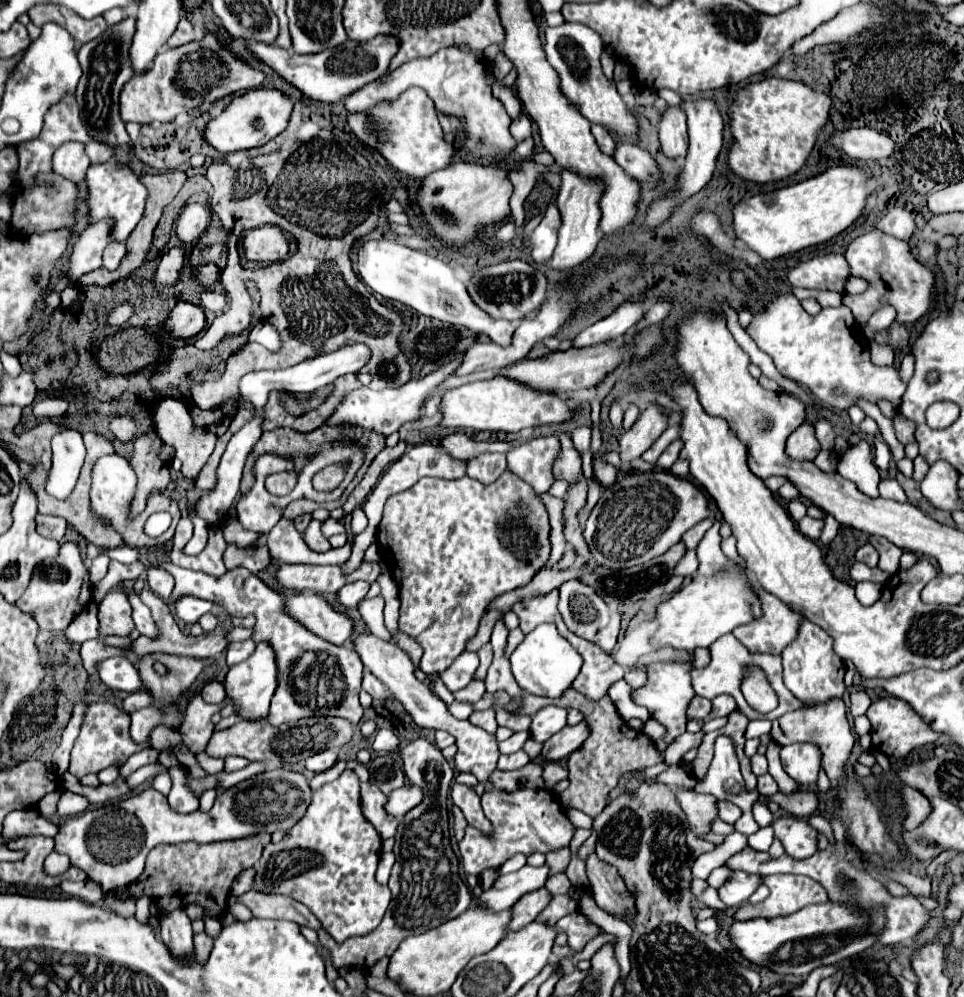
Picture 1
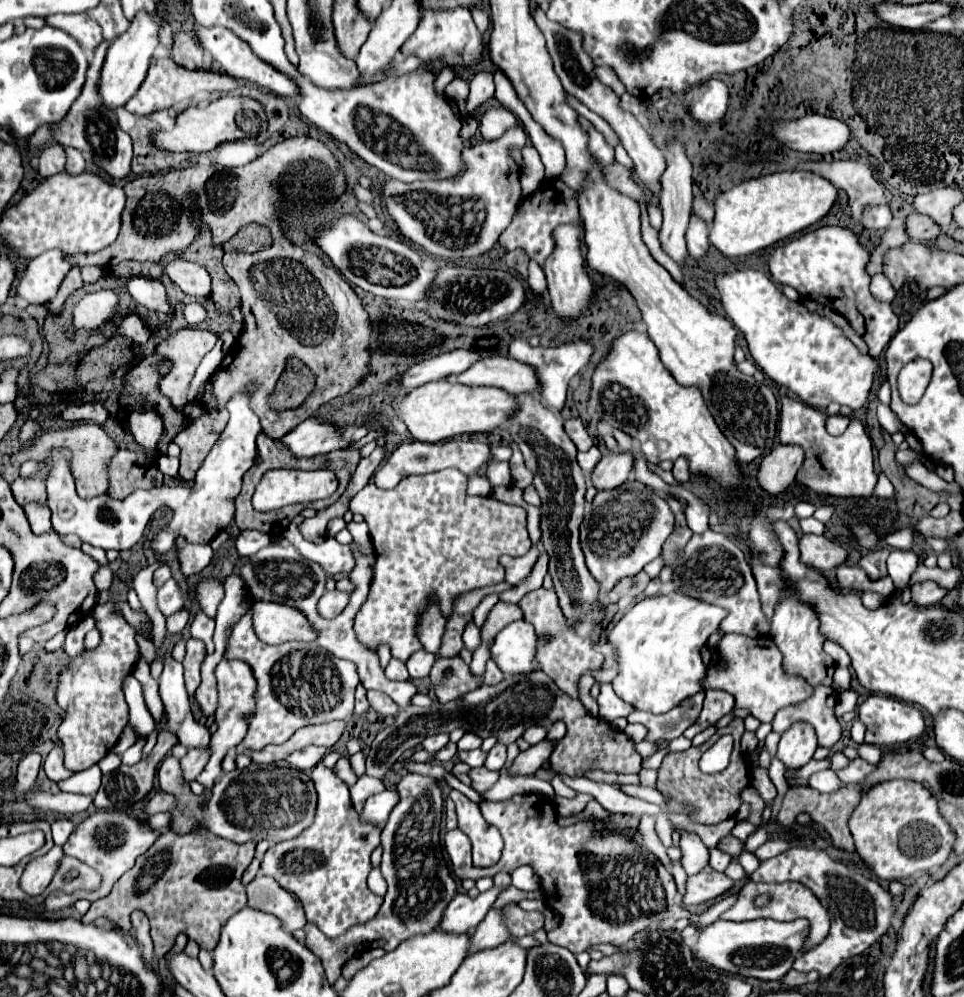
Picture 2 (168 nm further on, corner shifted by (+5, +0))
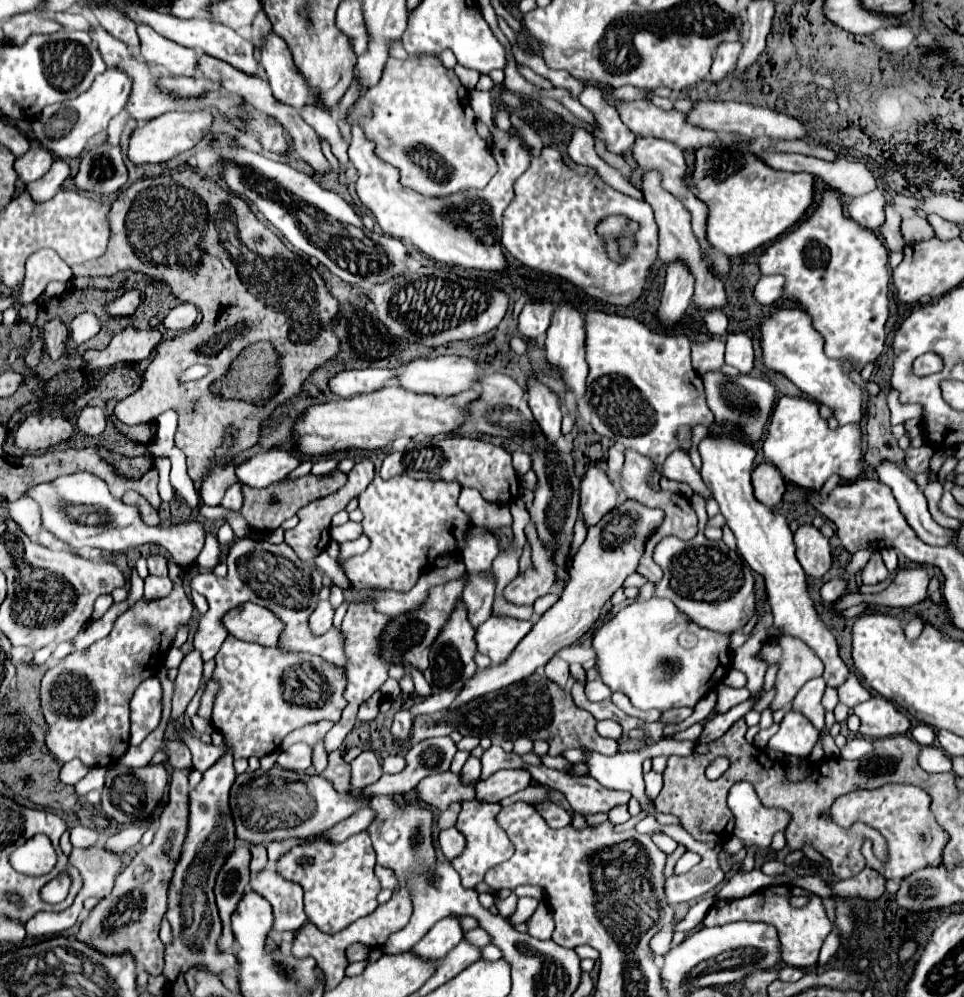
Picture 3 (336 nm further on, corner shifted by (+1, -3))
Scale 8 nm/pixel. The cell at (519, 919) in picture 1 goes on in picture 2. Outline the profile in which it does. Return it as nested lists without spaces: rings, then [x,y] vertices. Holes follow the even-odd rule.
[[[488,911],[488,915],[478,923],[478,927],[470,935],[470,953],[498,947],[508,937],[510,933],[502,923],[502,911]]]

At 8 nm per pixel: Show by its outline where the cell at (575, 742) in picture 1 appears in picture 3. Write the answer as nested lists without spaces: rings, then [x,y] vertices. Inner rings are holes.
[[[524,768],[498,770],[488,780],[480,780],[476,784],[476,798],[484,802],[500,802],[506,796],[524,790],[532,782],[532,776]]]

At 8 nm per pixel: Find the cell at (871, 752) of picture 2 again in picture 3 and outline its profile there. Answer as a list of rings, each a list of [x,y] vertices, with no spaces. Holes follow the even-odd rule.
[[[850,738],[848,744],[840,750],[844,760],[862,760],[866,756],[872,756],[874,752],[874,744],[870,738]]]

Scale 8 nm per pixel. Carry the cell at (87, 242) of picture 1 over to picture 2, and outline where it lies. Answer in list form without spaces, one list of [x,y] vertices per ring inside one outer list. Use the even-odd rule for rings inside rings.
[[[58,249],[44,251],[28,261],[16,285],[16,297],[26,299],[30,305],[46,305],[56,297],[68,271],[70,263],[64,261],[64,253],[58,253]]]

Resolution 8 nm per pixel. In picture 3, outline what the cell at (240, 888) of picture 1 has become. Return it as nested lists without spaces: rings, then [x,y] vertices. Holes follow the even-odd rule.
[[[250,846],[252,852],[252,862],[250,862],[250,872],[258,874],[268,866],[268,858],[266,858],[266,848],[264,846]]]

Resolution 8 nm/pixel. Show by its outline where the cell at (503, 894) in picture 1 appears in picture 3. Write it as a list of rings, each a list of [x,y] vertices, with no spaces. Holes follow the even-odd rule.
[[[446,916],[438,920],[430,932],[412,948],[414,954],[428,960],[442,960],[464,936],[460,916]]]

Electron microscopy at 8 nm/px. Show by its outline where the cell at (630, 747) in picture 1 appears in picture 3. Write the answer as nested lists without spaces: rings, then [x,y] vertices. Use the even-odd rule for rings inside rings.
[[[538,672],[498,692],[478,696],[478,700],[470,700],[470,704],[464,704],[454,712],[440,710],[436,714],[414,716],[408,744],[416,744],[418,740],[434,738],[434,736],[450,736],[454,730],[458,730],[462,736],[478,736],[478,738],[486,736],[492,742],[516,740],[520,736],[532,740],[548,740],[550,756],[562,756],[562,752],[570,748],[598,750],[600,754],[608,754],[608,756],[614,756],[618,752],[618,742],[610,738],[602,738],[598,734],[594,716],[574,704],[572,692],[570,690],[562,692],[558,684],[546,680],[546,676]]]

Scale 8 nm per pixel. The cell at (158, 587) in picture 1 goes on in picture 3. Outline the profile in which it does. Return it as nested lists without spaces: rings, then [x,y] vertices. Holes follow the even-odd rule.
[[[148,556],[148,570],[152,576],[168,576],[166,558],[164,556]]]

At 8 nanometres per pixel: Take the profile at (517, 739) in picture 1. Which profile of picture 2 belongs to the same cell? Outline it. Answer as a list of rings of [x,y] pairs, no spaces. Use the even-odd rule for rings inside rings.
[[[474,749],[474,751],[460,751],[458,757],[460,757],[460,761],[464,761],[470,767],[482,767],[482,761],[486,759],[486,753],[482,749]]]

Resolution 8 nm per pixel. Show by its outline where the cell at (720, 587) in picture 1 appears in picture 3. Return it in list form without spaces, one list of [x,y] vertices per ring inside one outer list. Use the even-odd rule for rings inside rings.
[[[650,598],[644,602],[632,602],[630,606],[620,610],[600,630],[596,630],[592,646],[598,658],[600,678],[606,686],[610,686],[610,690],[624,692],[630,702],[640,710],[656,708],[664,712],[670,708],[694,706],[724,680],[726,672],[730,670],[730,636],[731,633],[710,632],[708,628],[686,620],[686,616],[682,616],[682,612],[678,612],[678,608],[674,608],[674,604],[666,598]]]

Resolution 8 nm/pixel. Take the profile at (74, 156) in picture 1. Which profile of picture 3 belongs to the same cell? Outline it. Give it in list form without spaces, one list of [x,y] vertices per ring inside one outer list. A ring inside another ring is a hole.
[[[32,144],[24,156],[16,158],[14,168],[16,168],[20,180],[34,182],[50,170],[52,162],[54,162],[54,156],[50,156],[50,152],[46,148],[42,148],[40,144]]]

